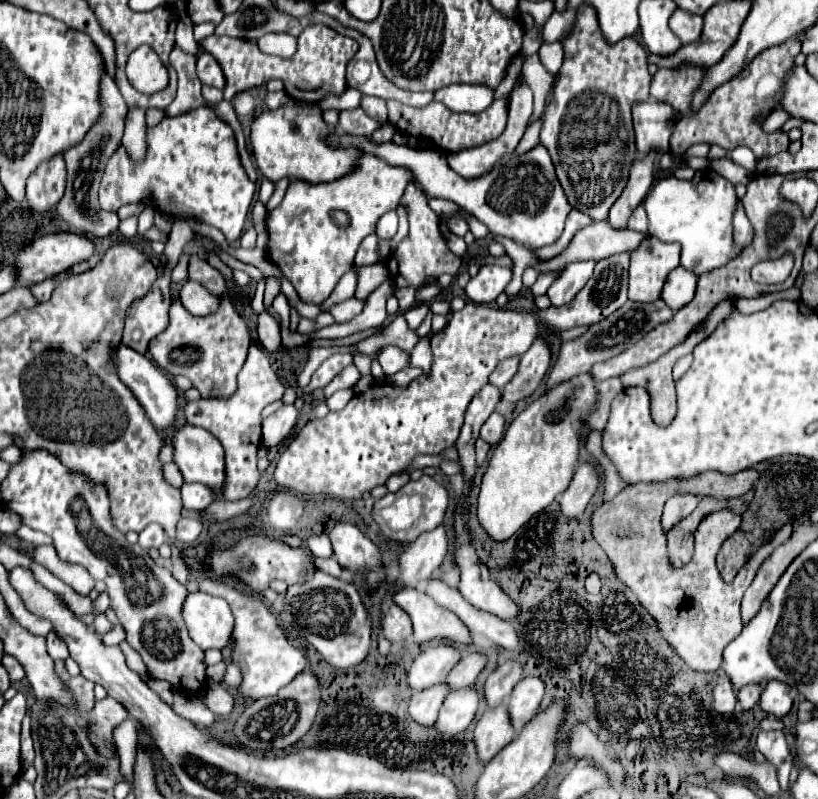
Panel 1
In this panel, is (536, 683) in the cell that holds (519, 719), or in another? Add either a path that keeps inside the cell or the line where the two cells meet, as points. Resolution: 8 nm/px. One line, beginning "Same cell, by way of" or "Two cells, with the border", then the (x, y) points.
Same cell, by way of (520, 698)

